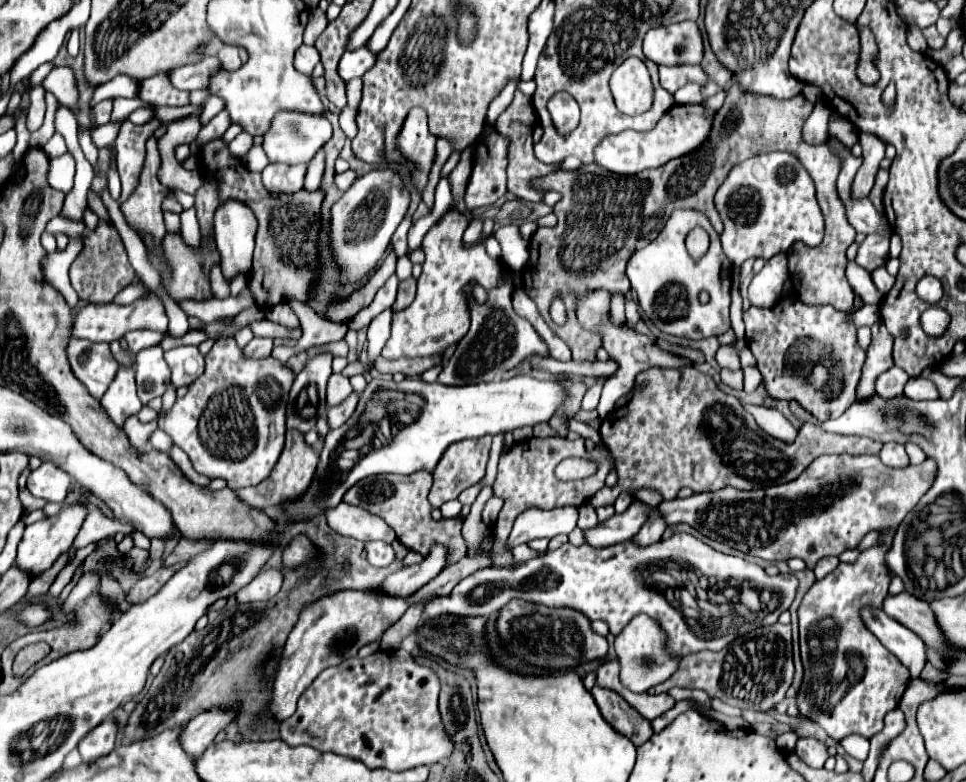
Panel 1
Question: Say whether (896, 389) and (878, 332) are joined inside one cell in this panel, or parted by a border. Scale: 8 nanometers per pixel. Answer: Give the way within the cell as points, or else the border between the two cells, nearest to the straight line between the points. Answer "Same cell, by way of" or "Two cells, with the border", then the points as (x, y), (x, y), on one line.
Two cells, with the border (876, 394), (877, 379), (883, 373), (885, 373), (885, 371), (888, 371), (889, 369), (891, 369), (891, 367), (894, 366)

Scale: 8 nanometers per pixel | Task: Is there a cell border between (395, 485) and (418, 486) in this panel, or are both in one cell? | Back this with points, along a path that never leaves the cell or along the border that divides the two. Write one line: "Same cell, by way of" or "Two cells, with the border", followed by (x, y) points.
Same cell, by way of (406, 487)

